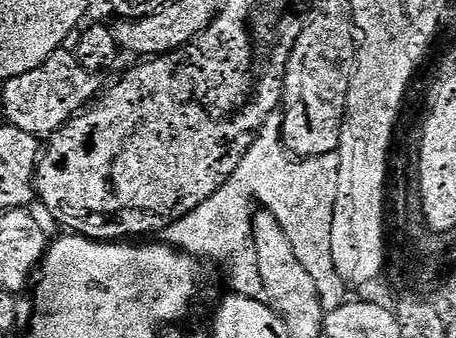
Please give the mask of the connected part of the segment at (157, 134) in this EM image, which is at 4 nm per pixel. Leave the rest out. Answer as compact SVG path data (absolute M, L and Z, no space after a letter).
M191 45L182 46L178 50L139 62L142 63L132 67L115 86L108 86L93 105L50 135L46 142L46 155L39 162L37 159L33 189L34 186L38 189L38 198L43 208L75 235L95 240L126 240L129 234L159 235L167 227L176 224L176 220L188 216L192 208L200 208L200 204L204 204L204 200L208 200L208 196L212 196L212 192L216 192L216 188L220 188L220 184L232 176L266 118L272 116L284 102L284 98L278 94L278 70L266 70L266 74L252 74L247 69L234 70L234 58L226 62L226 58L210 54L210 50L202 50L202 54L198 54L198 50L194 50Z

